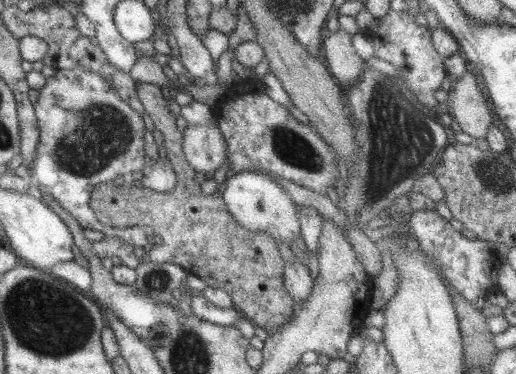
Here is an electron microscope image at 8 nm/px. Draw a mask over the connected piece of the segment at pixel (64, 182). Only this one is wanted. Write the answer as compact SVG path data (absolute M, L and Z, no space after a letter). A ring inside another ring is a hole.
M87 68L56 70L52 77L46 79L45 85L38 89L37 101L33 103L39 137L33 165L26 178L32 191L39 189L49 194L83 229L100 231L103 236L118 237L135 247L143 247L148 241L141 225L118 228L97 221L88 206L92 189L95 184L120 182L123 175L137 175L144 168L145 175L137 182L141 188L168 193L177 180L173 165L167 159L158 156L148 162L144 155L141 117L131 110L127 102L119 100L110 87L105 78Z

